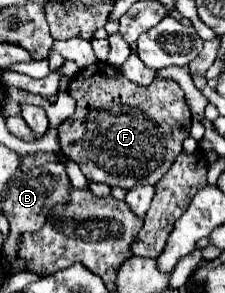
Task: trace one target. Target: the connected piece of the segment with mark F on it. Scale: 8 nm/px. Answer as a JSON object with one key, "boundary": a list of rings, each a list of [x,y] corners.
{"boundary":[[[96,62],[82,68],[72,78],[68,92],[76,100],[76,112],[58,128],[60,146],[64,156],[74,160],[84,176],[92,182],[104,182],[108,186],[118,186],[124,190],[130,190],[138,184],[154,186],[164,176],[164,172],[168,172],[172,160],[182,152],[182,142],[190,136],[190,108],[184,100],[182,88],[174,80],[156,78],[150,86],[138,86],[132,84],[120,72],[120,68]]]}

